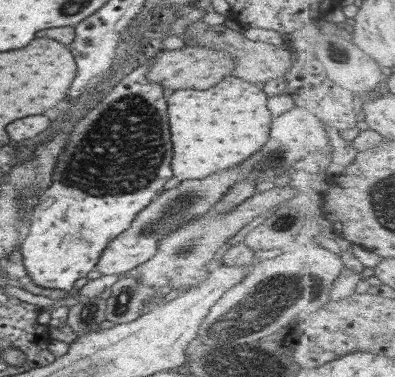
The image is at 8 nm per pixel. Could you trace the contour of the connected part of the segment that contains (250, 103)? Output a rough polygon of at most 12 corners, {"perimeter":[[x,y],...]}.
{"perimeter":[[229,75],[168,96],[172,174],[238,166],[268,138],[264,92]]}

